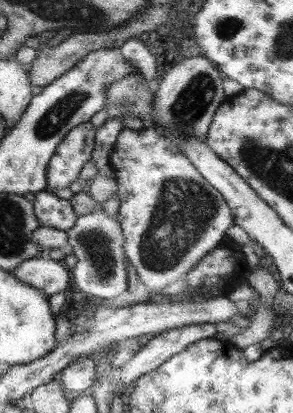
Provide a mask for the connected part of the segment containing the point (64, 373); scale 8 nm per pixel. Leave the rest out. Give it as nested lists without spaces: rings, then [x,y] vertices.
[[[94,356],[79,357],[69,362],[60,371],[61,385],[75,395],[87,392],[95,378],[96,360]]]

